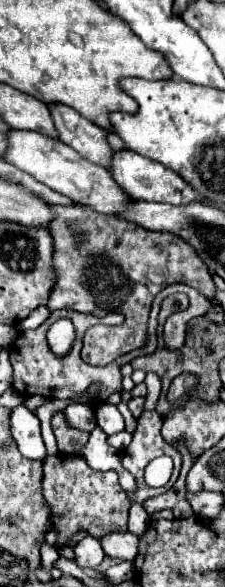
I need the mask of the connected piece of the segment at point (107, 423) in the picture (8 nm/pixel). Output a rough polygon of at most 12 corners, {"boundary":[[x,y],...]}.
{"boundary":[[102,403],[96,421],[108,435],[125,429],[114,405]]}

